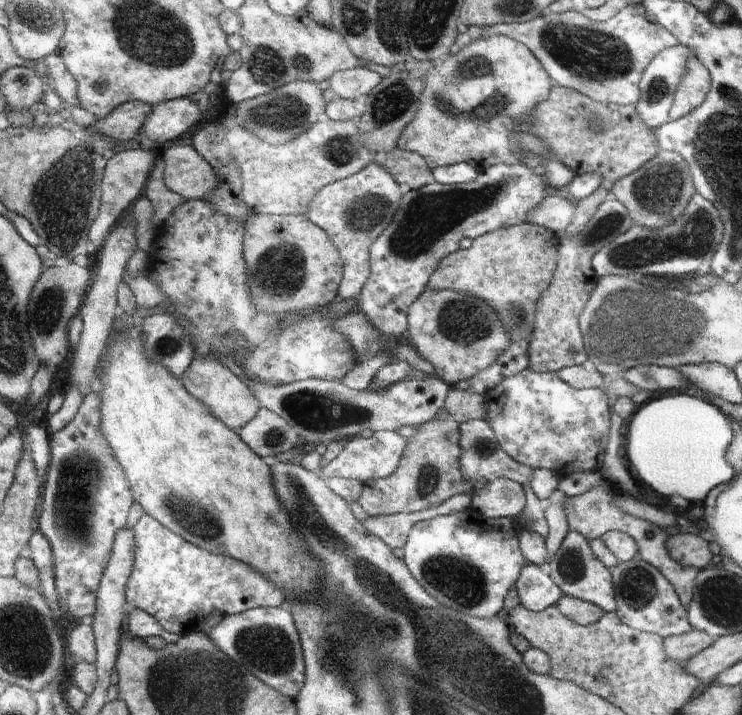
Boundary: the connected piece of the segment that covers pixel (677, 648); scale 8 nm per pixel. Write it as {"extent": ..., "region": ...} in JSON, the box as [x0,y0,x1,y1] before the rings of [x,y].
{"extent":[664,628,717,664],"region":[[[693,628],[690,632],[670,635],[665,637],[664,640],[665,650],[670,658],[677,659],[678,662],[684,664],[684,662],[688,662],[690,658],[696,657],[702,650],[712,645],[717,638],[712,638],[706,632]]]}

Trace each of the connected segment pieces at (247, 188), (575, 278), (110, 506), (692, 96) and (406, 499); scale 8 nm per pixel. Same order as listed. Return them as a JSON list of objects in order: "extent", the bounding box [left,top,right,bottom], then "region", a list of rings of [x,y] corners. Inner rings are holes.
[{"extent":[192,105,380,214],"region":[[[227,105],[219,119],[207,124],[202,130],[198,130],[192,138],[192,148],[204,157],[204,160],[210,164],[214,172],[228,162],[236,162],[240,170],[240,196],[246,208],[252,212],[270,212],[270,214],[302,214],[306,210],[306,204],[312,196],[317,194],[332,182],[344,180],[352,177],[353,174],[360,173],[372,162],[380,163],[379,155],[370,152],[360,140],[358,140],[357,119],[344,120],[344,122],[330,119],[327,122],[318,120],[312,124],[304,134],[298,134],[293,138],[294,142],[288,141],[288,144],[278,143],[270,144],[268,140],[263,140],[258,134],[254,134],[248,128],[243,126],[242,120],[233,110],[233,106]]]},{"extent":[528,197,633,373],"region":[[[609,197],[598,206],[598,210],[594,212],[580,234],[576,236],[565,234],[560,237],[558,264],[550,288],[536,304],[535,329],[528,346],[530,370],[557,373],[566,367],[582,367],[582,364],[589,359],[579,329],[579,316],[590,298],[590,293],[597,285],[598,277],[592,266],[593,256],[604,245],[632,228],[633,218],[628,208],[622,202]]]},{"extent":[36,390,132,621],"region":[[[98,390],[86,394],[78,414],[75,414],[62,430],[50,435],[50,464],[46,480],[42,484],[41,506],[36,518],[39,522],[39,531],[49,540],[52,549],[54,583],[63,610],[84,621],[91,619],[97,612],[97,593],[100,591],[104,569],[110,560],[115,532],[125,528],[128,508],[132,506],[126,476],[102,430],[102,401]]]},{"extent":[669,56,711,120],"region":[[[692,56],[686,60],[686,74],[673,97],[673,106],[669,110],[669,120],[678,120],[692,113],[704,102],[710,92],[711,76],[706,67]]]},{"extent":[358,418,486,517],"region":[[[432,418],[417,428],[417,433],[407,438],[406,450],[402,460],[390,476],[370,480],[363,484],[365,490],[358,504],[369,517],[393,515],[398,513],[415,513],[429,507],[441,505],[449,498],[460,494],[474,497],[474,492],[486,486],[486,478],[468,478],[461,469],[461,442],[458,442],[458,421]]]}]

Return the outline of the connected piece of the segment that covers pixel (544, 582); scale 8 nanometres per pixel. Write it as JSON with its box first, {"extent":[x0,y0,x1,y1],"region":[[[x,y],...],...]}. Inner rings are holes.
{"extent":[515,563,562,612],"region":[[[530,563],[522,568],[515,589],[518,591],[519,602],[534,612],[557,605],[562,596],[547,569]]]}

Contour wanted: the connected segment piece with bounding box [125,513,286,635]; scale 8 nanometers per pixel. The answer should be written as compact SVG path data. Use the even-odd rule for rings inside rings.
M144 515L132 526L134 539L137 544L137 560L135 561L132 576L125 590L126 600L140 610L146 611L158 619L167 631L174 634L185 635L189 631L200 631L205 618L210 613L220 611L225 615L238 614L253 608L283 607L285 594L274 586L263 574L248 566L240 560L217 555L201 547L190 544L181 535L174 534L152 516Z

